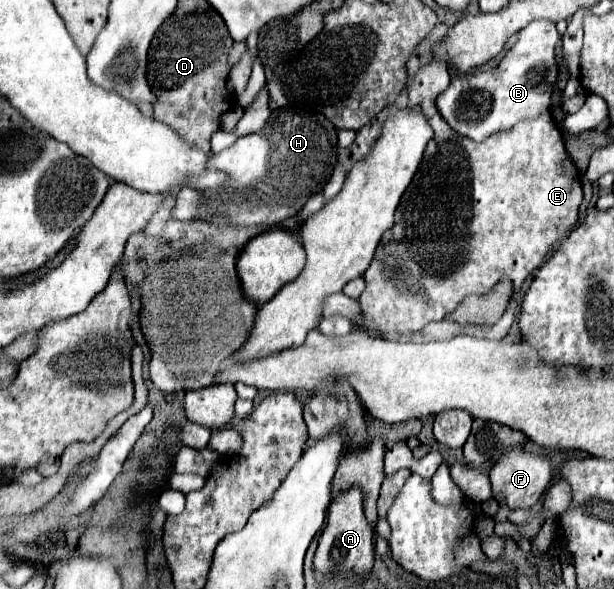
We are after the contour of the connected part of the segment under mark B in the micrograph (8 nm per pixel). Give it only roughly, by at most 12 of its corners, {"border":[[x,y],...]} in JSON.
{"border":[[533,21],[497,67],[457,75],[437,109],[483,141],[549,111],[551,21]]}

